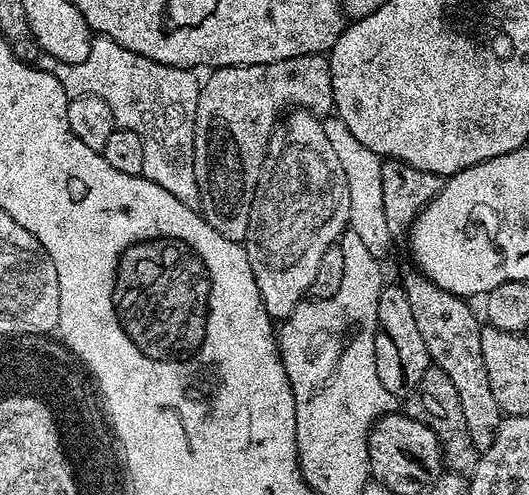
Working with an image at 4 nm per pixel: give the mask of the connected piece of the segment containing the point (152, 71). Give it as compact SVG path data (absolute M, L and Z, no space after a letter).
M95 37L91 40L89 57L85 61L76 63L59 63L52 55L40 54L37 66L41 71L49 71L61 81L68 96L96 95L101 97L113 109L116 128L124 127L141 137L145 145L145 165L143 178L161 185L168 193L173 193L181 205L193 208L199 206L199 190L197 177L193 169L193 153L195 152L195 114L197 113L197 97L201 86L201 79L194 70L185 67L170 67L161 65L157 61L149 61L149 57L141 57L121 45L117 41Z

